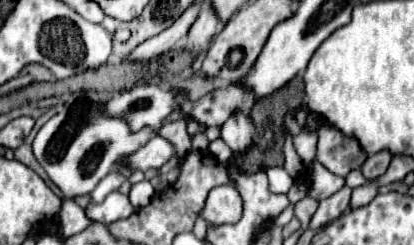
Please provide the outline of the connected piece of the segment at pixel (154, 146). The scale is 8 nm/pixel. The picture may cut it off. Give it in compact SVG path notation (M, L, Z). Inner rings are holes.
M155 136L139 152L135 152L131 156L123 156L121 162L123 162L123 166L129 166L133 170L137 170L137 168L147 170L147 168L161 168L171 158L177 158L175 146L169 140L165 140L163 136Z

